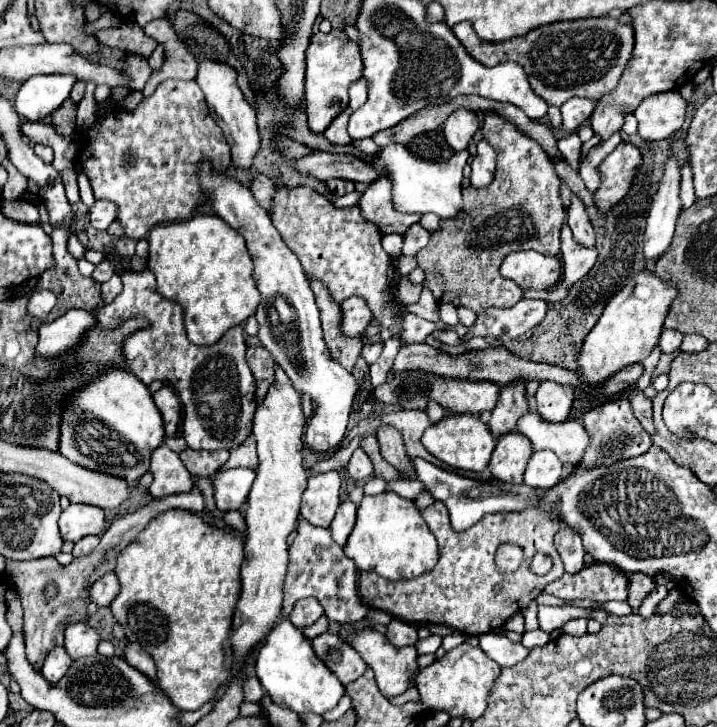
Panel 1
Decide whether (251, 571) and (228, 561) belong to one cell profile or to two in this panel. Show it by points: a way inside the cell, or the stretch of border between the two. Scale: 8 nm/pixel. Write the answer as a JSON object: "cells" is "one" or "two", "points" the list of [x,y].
{"cells":"two","points":[[234,649],[230,642],[230,632],[232,631],[236,606],[241,596],[241,567],[245,558],[245,541]]}

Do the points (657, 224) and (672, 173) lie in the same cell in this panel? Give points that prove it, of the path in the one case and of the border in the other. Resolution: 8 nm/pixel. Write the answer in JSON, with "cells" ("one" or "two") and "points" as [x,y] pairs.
{"cells":"one","points":[[663,199]]}

